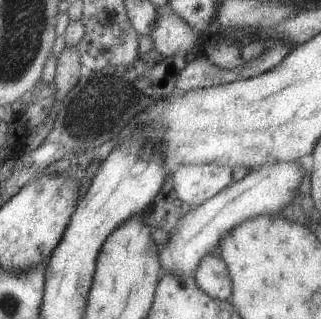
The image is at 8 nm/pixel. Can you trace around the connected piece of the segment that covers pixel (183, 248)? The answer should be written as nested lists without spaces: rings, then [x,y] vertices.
[[[270,161],[260,168],[256,168],[246,174],[242,180],[232,182],[229,186],[222,188],[211,198],[204,200],[202,204],[188,210],[178,222],[174,232],[170,232],[168,239],[163,245],[156,246],[160,270],[162,274],[172,276],[193,276],[196,264],[204,254],[217,251],[218,240],[224,232],[232,231],[240,222],[256,216],[276,216],[286,212],[290,204],[292,192],[296,190],[300,178],[301,166],[297,161]]]

